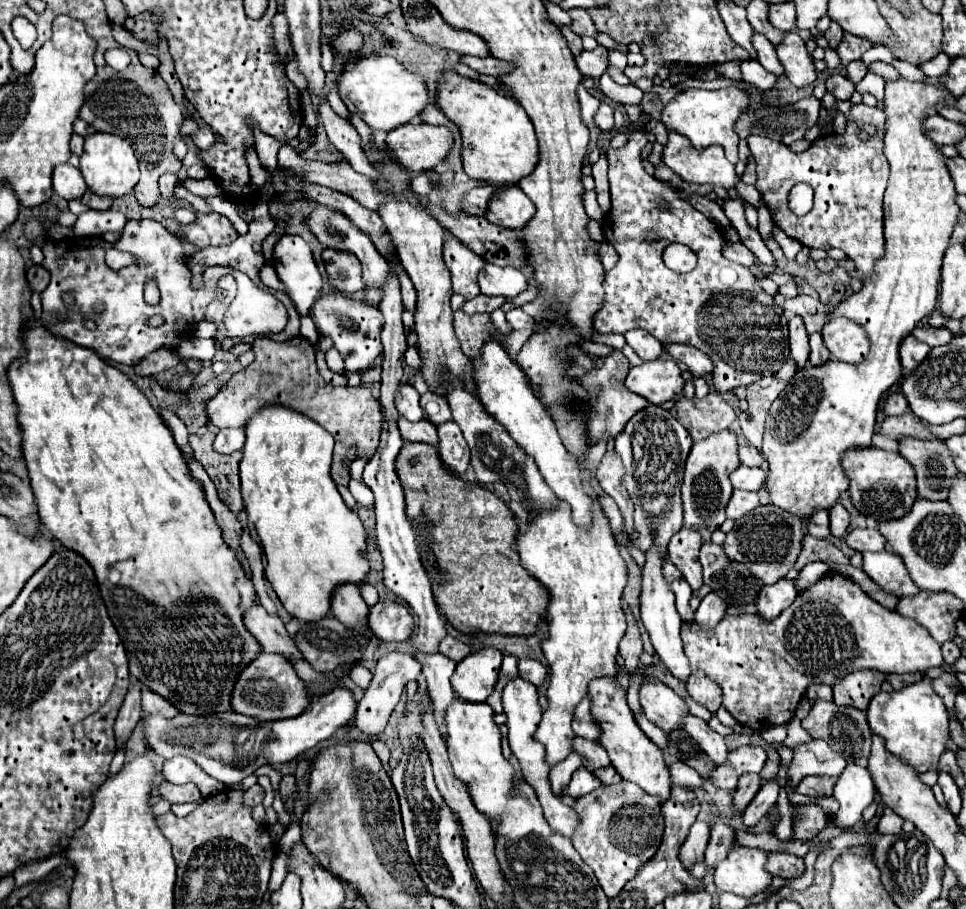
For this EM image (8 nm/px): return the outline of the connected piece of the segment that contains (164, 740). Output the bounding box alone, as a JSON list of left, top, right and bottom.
[145,687,357,787]

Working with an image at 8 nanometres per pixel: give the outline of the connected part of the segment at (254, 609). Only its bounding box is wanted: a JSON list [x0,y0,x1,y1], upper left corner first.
[243,603,301,659]

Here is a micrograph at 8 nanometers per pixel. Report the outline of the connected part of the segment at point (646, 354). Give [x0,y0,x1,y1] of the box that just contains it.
[625,329,663,361]

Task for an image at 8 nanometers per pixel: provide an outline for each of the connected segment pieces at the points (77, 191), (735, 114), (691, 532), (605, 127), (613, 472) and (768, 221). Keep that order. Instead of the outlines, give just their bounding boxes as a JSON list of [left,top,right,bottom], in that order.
[[53,163,87,201],[661,87,751,163],[667,527,703,589],[595,103,613,131],[597,449,637,541],[759,207,773,239]]

